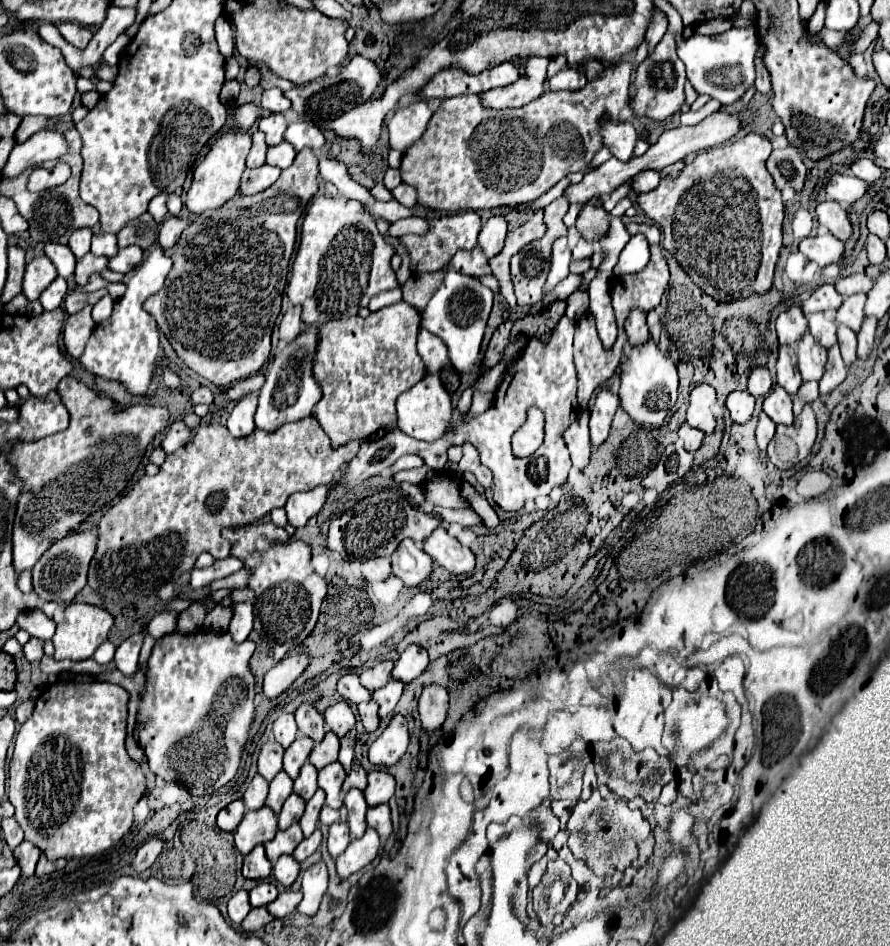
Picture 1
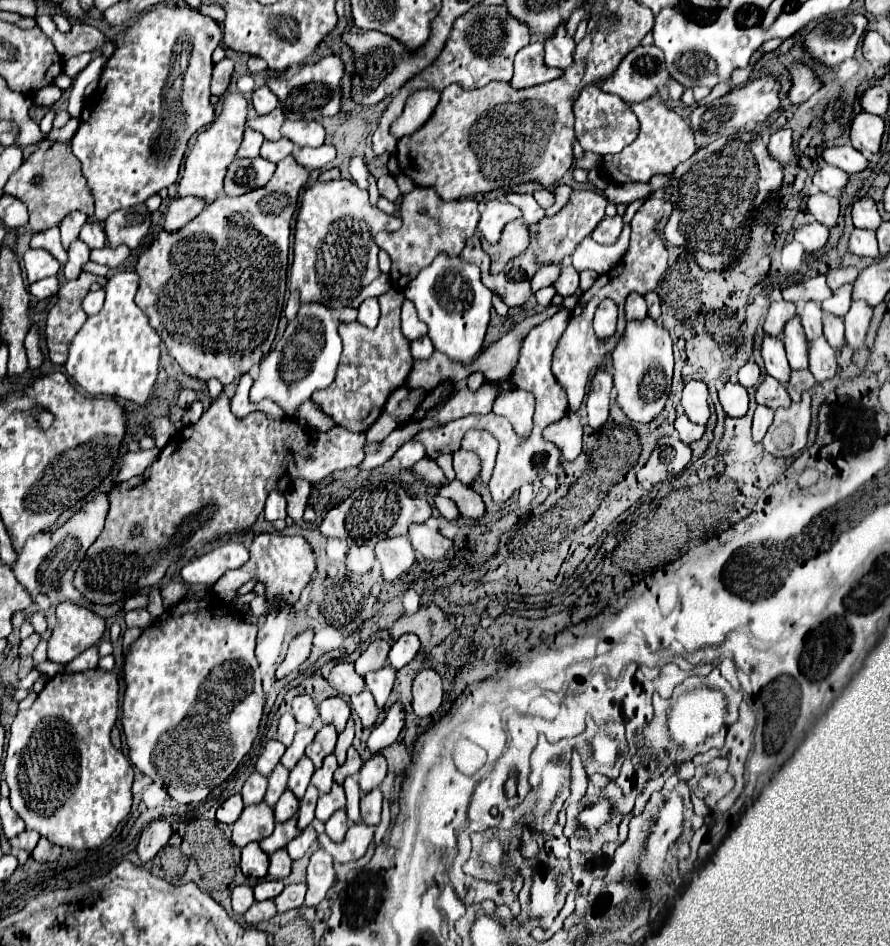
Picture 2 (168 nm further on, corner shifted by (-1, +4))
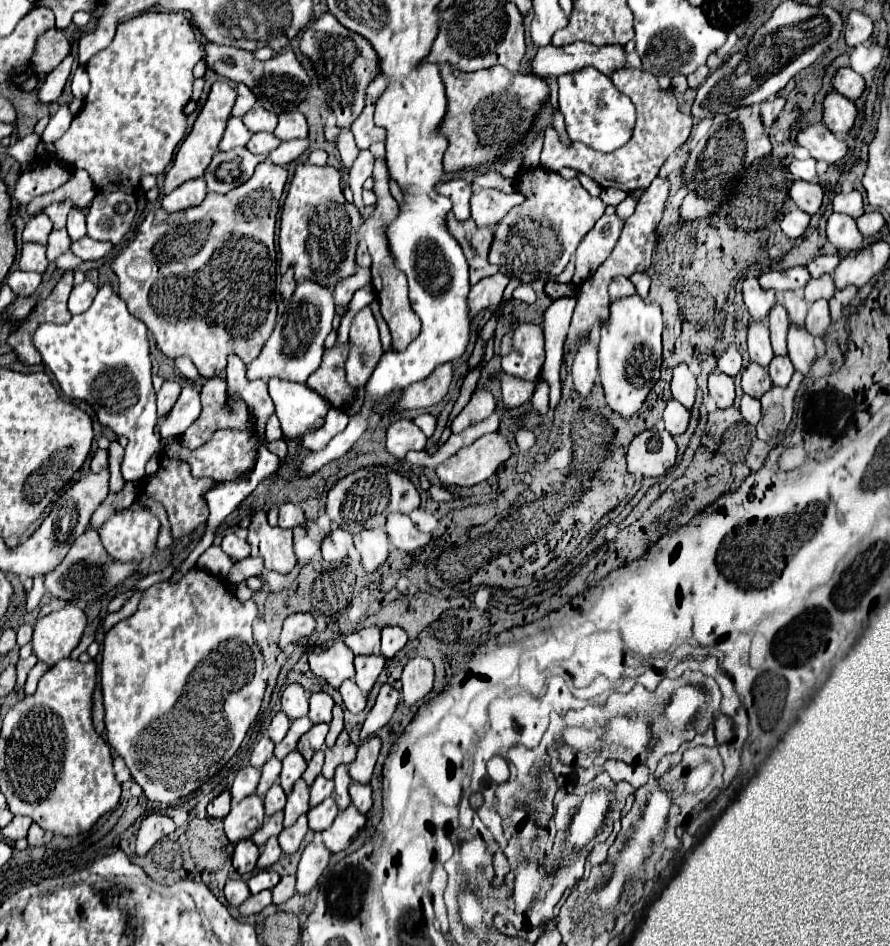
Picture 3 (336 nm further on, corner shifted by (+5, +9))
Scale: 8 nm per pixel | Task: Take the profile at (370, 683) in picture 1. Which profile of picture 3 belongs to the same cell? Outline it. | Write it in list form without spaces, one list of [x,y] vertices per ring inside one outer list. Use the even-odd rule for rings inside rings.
[[[378,627],[360,629],[356,633],[346,635],[344,643],[352,649],[354,655],[372,655],[374,647],[380,645],[380,629]]]

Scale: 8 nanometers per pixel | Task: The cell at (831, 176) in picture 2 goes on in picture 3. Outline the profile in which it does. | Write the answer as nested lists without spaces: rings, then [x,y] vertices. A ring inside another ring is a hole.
[[[810,157],[810,159],[804,159],[804,161],[798,161],[794,159],[790,165],[788,165],[790,173],[794,175],[794,179],[806,179],[806,181],[818,181],[818,173],[816,173],[816,161]]]

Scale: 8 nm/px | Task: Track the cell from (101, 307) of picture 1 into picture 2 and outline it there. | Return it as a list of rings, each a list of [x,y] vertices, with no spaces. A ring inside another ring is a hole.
[[[104,290],[88,292],[86,298],[82,300],[82,310],[84,310],[88,316],[100,312],[100,306],[104,306]]]

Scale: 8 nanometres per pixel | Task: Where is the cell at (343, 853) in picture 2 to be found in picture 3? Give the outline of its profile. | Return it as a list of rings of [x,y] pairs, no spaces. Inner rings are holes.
[[[350,805],[348,809],[340,811],[338,817],[334,819],[334,825],[322,833],[322,841],[330,849],[330,853],[340,853],[348,849],[348,845],[364,829],[364,825],[366,825],[366,817],[358,813],[354,805]]]

